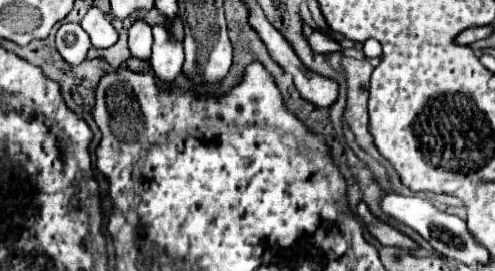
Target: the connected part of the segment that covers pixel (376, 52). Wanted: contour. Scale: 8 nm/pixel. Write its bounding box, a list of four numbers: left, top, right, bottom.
[363,39,382,58]

